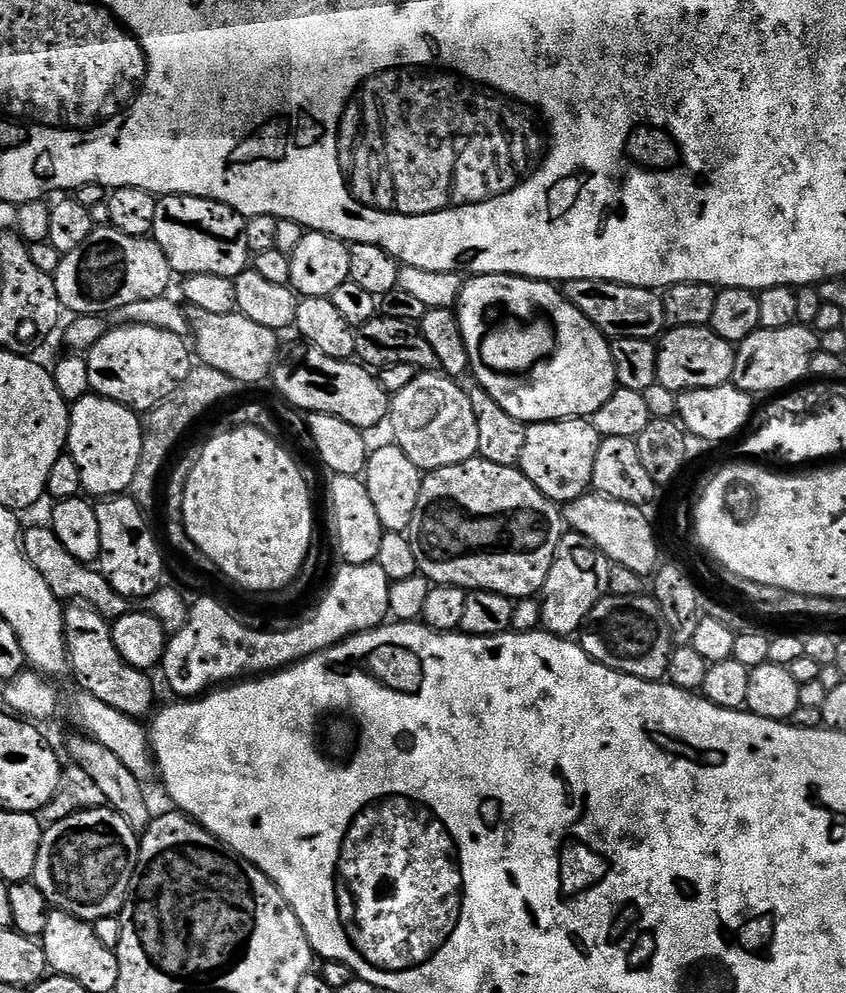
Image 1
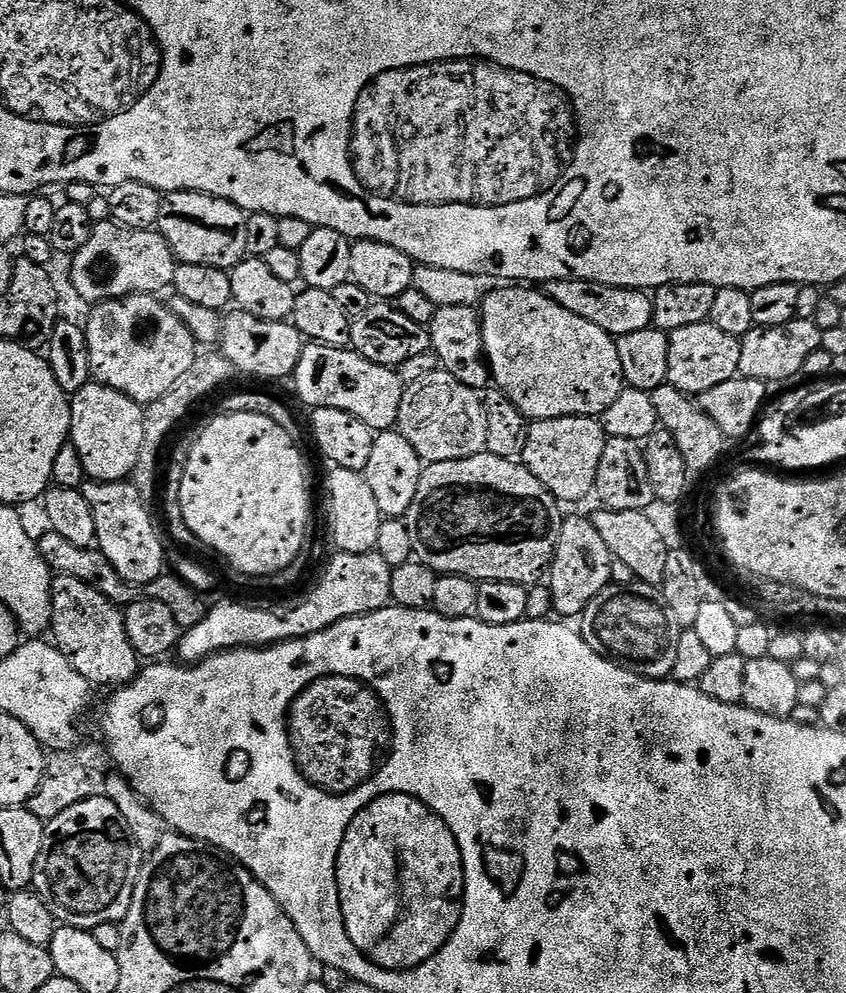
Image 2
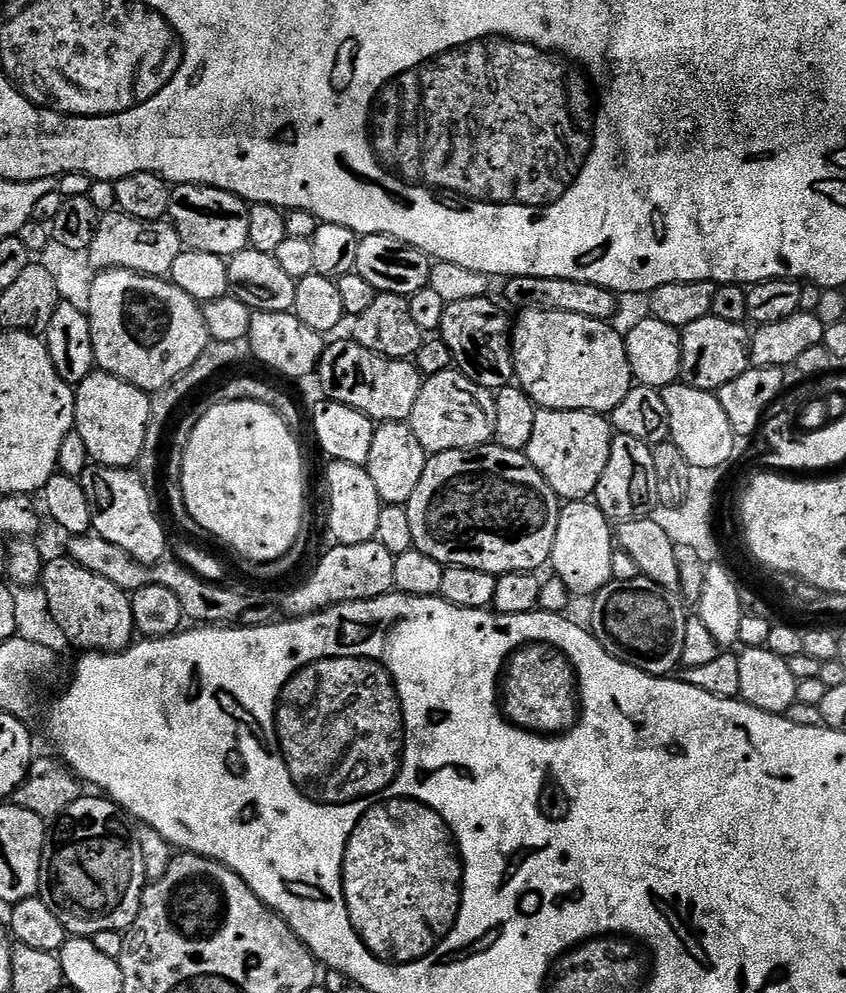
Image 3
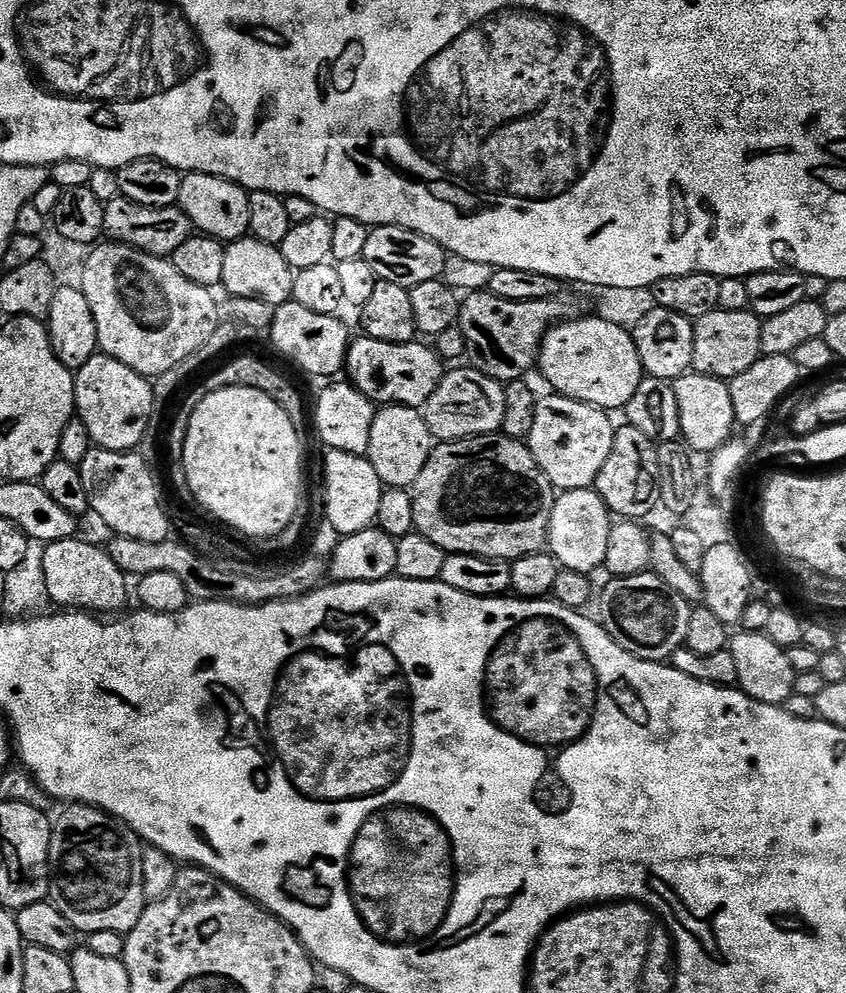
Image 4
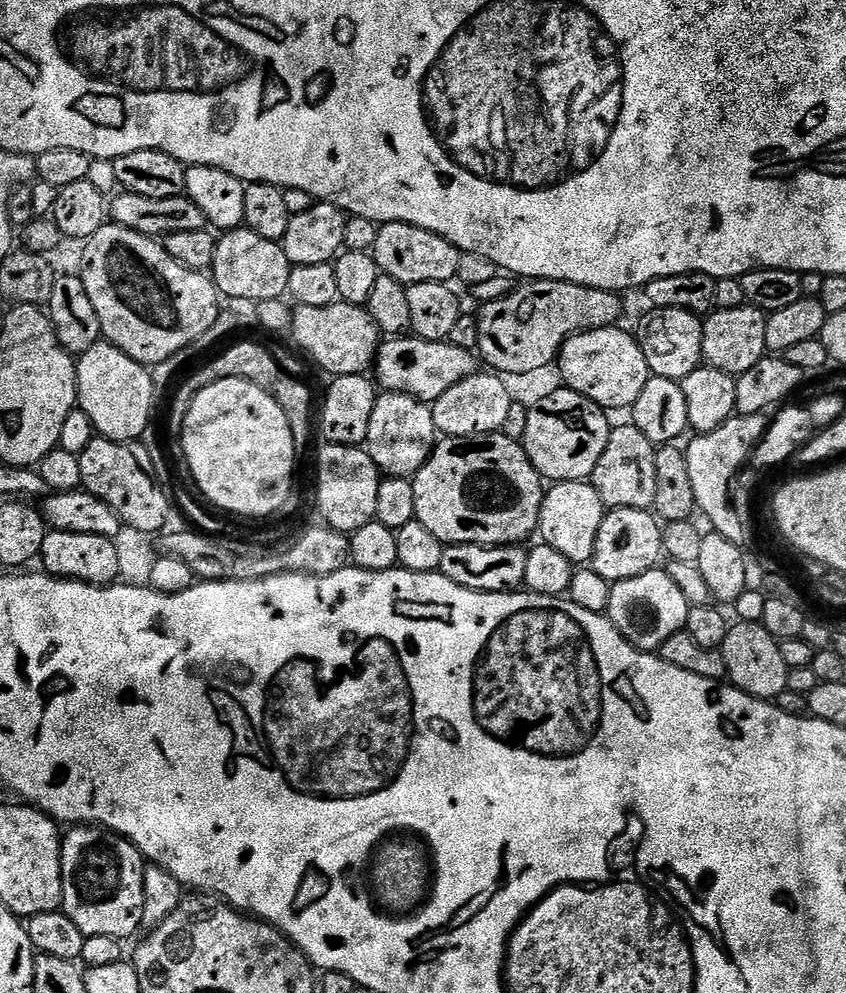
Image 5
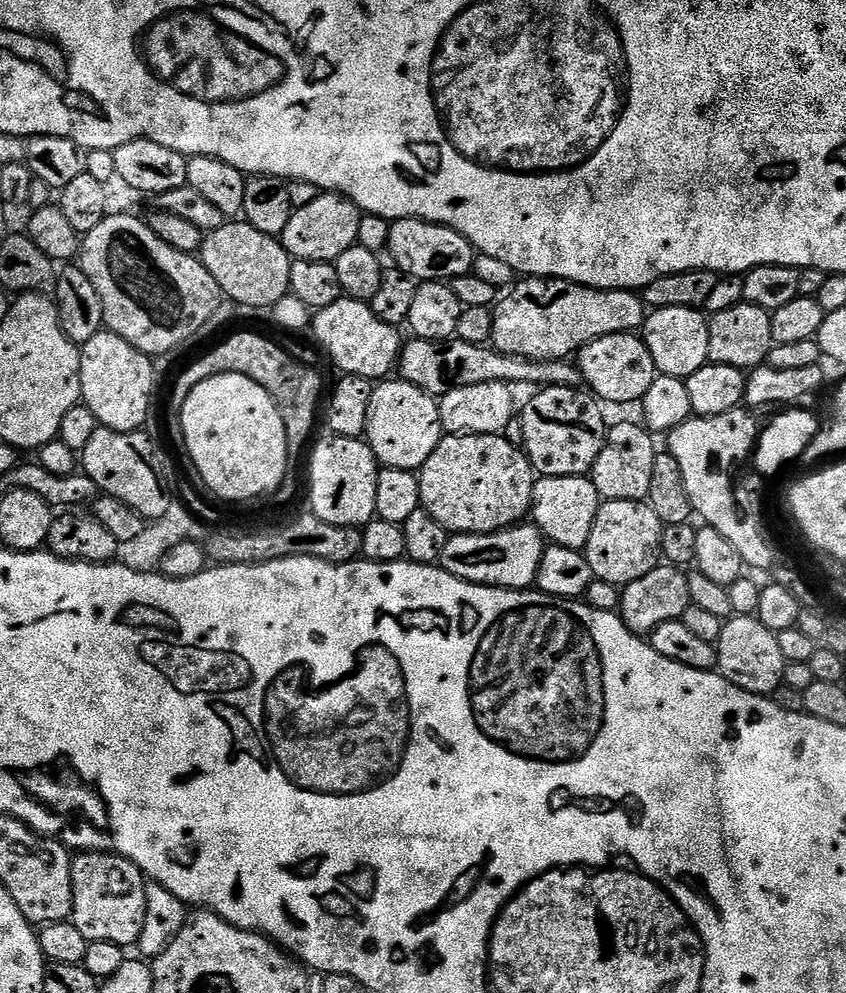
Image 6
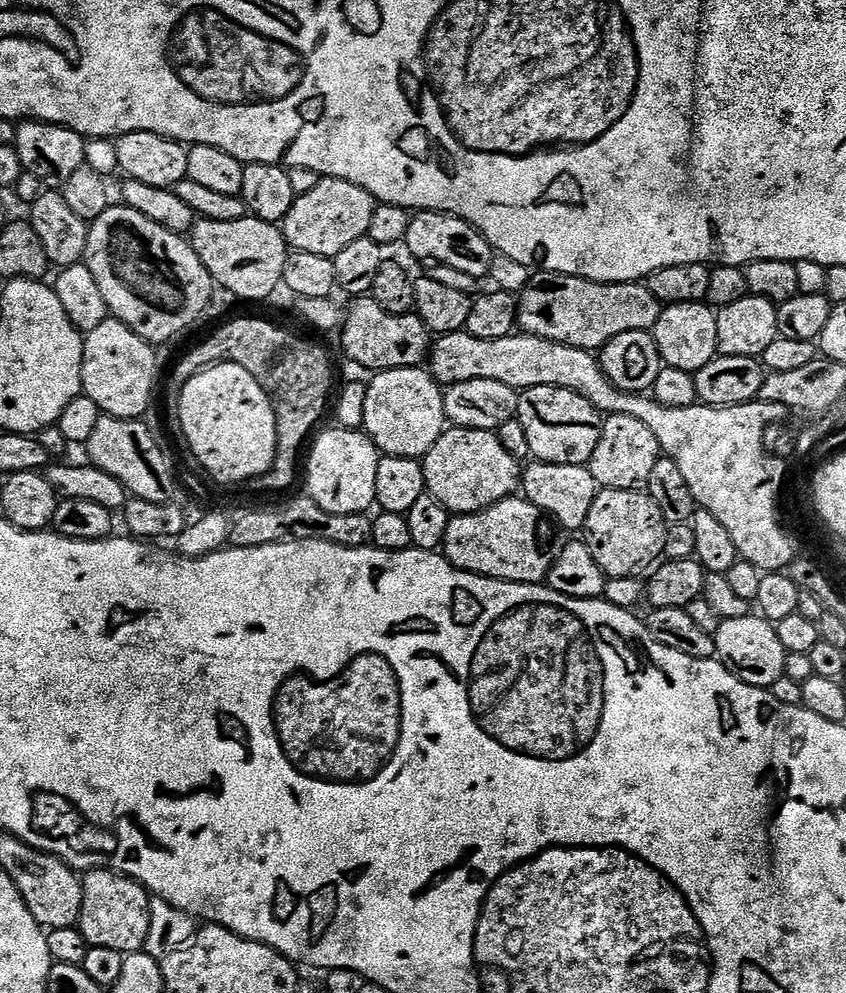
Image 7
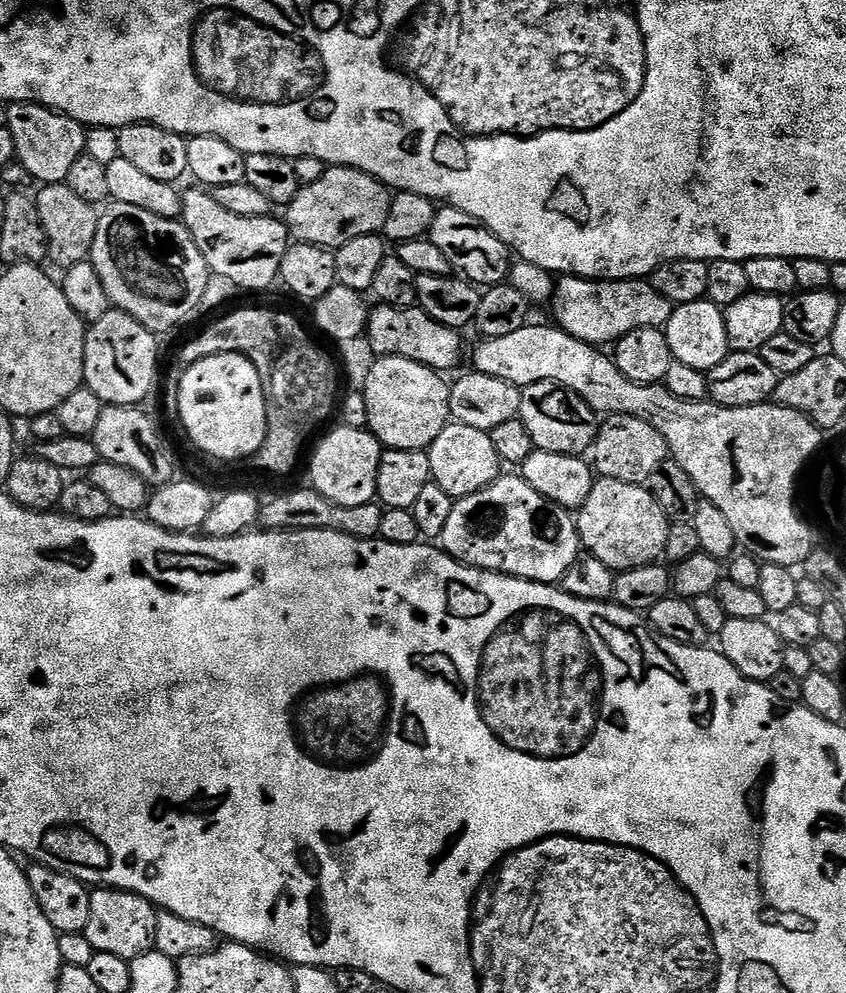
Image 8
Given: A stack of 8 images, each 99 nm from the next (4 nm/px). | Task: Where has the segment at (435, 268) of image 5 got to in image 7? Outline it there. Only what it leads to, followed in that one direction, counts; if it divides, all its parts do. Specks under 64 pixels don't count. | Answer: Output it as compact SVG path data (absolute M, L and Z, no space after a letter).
M416 212L406 234L403 247L416 260L429 260L429 265L445 264L462 270L483 281L492 271L494 253L490 242L470 222L457 216L447 216L445 212Z

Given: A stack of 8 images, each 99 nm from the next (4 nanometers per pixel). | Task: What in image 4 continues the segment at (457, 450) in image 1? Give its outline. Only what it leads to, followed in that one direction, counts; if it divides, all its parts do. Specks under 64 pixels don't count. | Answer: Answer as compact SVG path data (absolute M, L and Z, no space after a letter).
M456 366L445 371L438 390L430 394L422 409L424 421L433 441L469 440L472 436L490 436L502 429L502 414L506 410L505 385L482 374L471 366Z

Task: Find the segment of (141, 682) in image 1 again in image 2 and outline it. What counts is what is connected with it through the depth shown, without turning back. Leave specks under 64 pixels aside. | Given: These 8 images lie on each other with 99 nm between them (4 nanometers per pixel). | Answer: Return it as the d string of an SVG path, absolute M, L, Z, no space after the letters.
M57 575L52 581L51 643L86 678L89 684L111 689L129 684L142 667L141 657L130 646L126 622L121 605L110 602L95 584L82 582L82 578Z

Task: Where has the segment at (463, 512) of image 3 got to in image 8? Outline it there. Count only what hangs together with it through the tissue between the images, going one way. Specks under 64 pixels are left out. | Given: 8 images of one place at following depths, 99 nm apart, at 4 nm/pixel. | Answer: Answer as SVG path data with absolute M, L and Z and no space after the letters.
M449 422L426 451L430 458L433 481L442 486L442 490L446 490L453 501L490 486L502 472L502 461L498 450L494 450L491 435L474 426Z

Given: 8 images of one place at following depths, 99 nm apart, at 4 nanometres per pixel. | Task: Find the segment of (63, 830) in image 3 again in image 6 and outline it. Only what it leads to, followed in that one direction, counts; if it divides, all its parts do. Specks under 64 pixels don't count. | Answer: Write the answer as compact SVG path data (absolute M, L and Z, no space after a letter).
M81 852L72 861L74 910L71 923L82 930L89 942L105 940L135 945L146 918L146 877L134 862L110 852Z

